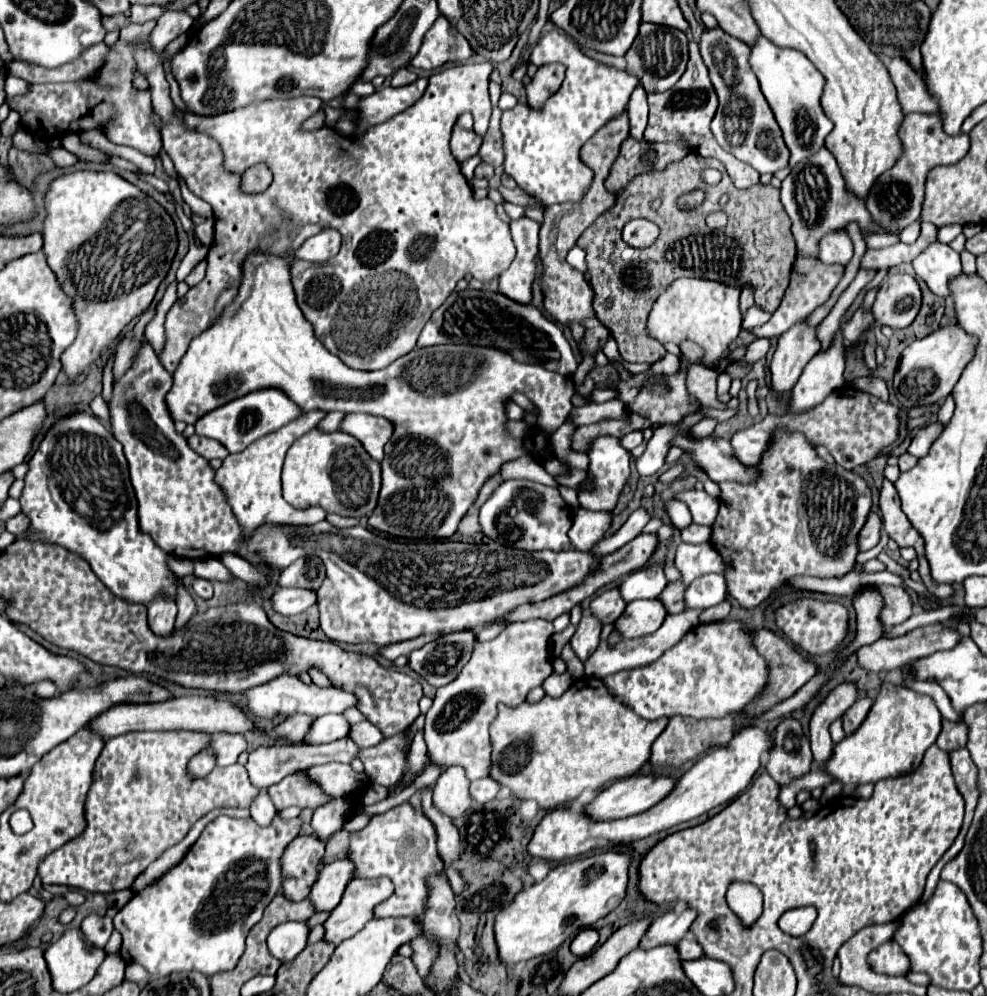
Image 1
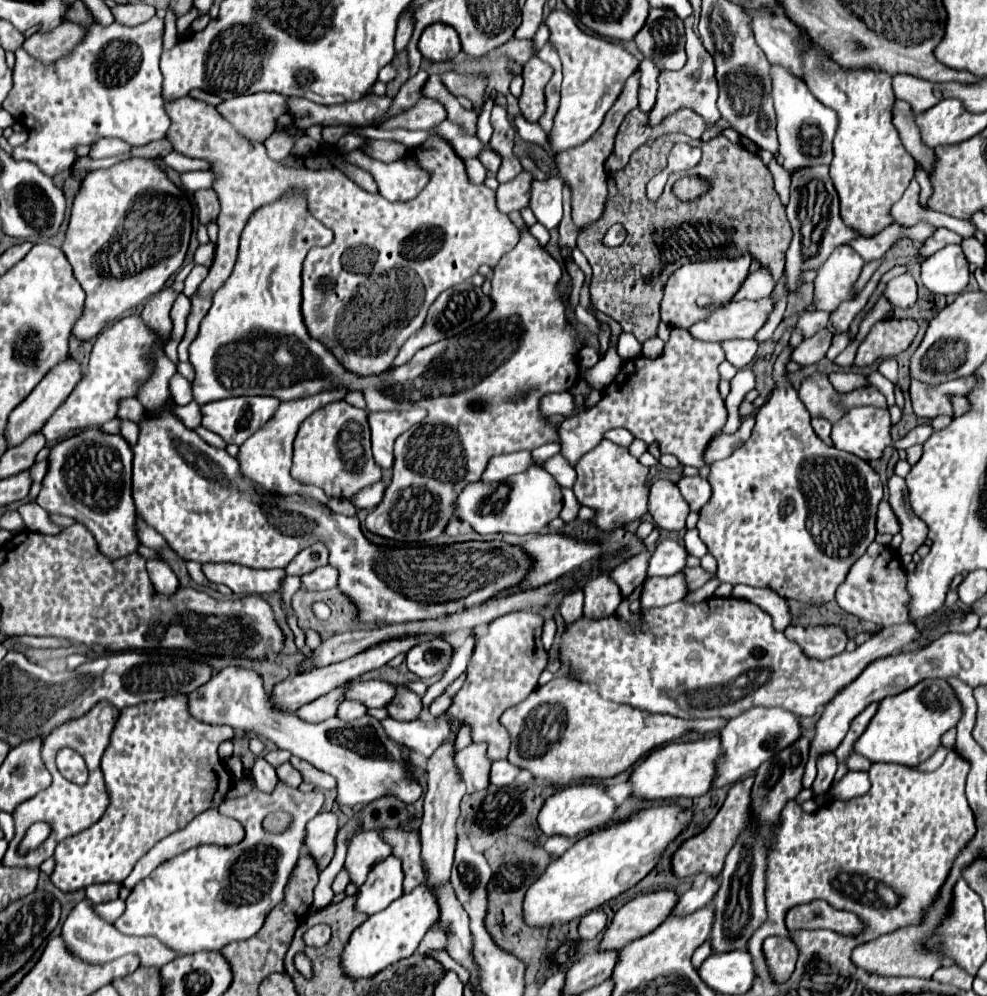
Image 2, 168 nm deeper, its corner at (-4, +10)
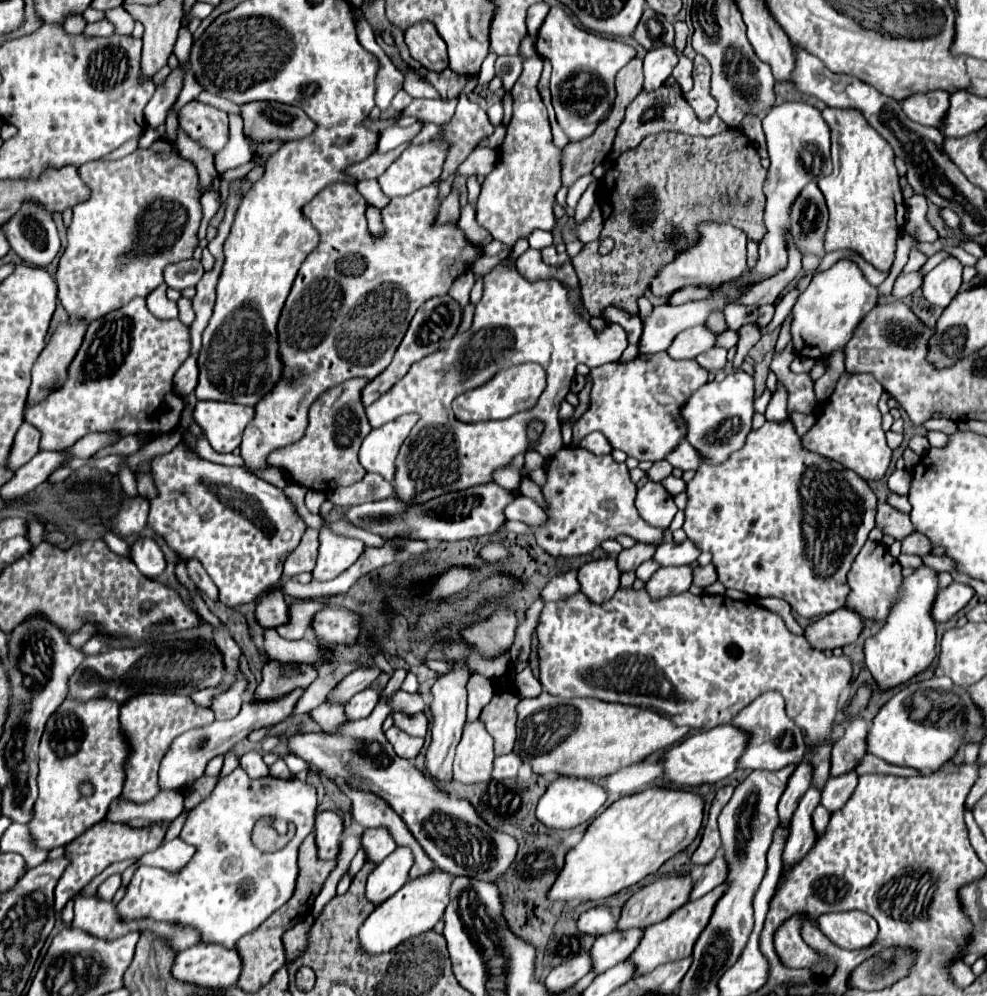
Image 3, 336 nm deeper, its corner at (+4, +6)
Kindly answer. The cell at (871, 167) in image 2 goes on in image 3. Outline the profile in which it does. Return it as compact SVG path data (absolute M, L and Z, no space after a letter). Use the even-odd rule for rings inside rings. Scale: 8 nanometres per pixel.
M826 108L822 118L830 126L834 164L830 178L818 180L830 210L824 250L854 250L876 270L888 272L894 264L896 240L906 222L906 204L898 184L894 150L858 110Z

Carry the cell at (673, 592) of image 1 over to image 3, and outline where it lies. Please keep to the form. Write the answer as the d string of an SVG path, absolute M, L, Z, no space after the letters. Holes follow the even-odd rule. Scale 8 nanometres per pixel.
M708 564L708 566L696 566L696 568L694 568L694 584L696 584L696 586L706 588L706 586L714 584L716 580L718 580L718 578L716 578L716 570L714 570L712 564Z

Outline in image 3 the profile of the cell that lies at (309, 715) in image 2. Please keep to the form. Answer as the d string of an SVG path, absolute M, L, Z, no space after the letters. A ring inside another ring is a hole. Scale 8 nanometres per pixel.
M366 666L362 670L354 670L350 672L332 692L332 698L336 702L348 702L356 692L362 692L364 688L368 688L378 676L380 676L380 668L378 666Z

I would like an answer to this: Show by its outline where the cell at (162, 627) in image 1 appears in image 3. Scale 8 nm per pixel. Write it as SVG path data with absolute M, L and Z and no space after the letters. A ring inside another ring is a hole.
M138 538L130 548L130 558L138 566L138 570L148 578L158 576L166 568L164 554L158 542L152 538Z

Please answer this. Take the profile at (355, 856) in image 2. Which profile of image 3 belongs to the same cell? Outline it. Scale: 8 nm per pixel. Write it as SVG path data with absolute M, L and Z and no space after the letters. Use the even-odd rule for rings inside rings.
M378 826L378 828L366 828L364 830L362 846L368 854L368 860L374 864L380 864L388 854L392 854L392 850L398 844L394 842L394 838L390 838L388 830L382 830L382 826Z

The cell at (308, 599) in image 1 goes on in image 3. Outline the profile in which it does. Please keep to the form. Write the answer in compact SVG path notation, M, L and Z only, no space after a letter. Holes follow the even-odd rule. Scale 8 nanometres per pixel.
M328 526L320 528L318 564L314 568L314 580L332 580L350 568L364 552L364 542L334 534Z

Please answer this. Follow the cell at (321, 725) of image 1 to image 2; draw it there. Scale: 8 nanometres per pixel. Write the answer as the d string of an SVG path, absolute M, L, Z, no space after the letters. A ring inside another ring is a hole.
M344 700L342 706L338 706L338 718L342 720L356 720L360 716L366 714L366 706L360 704L360 702L354 702L354 700Z

